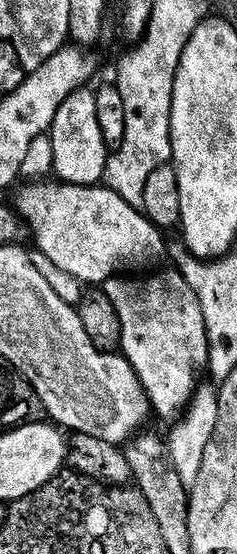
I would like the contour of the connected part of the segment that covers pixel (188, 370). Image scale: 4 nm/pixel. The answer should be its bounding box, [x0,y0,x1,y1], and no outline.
[112,271,210,418]

